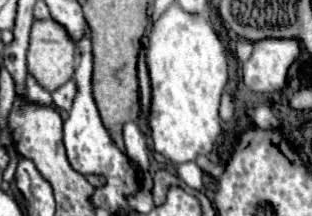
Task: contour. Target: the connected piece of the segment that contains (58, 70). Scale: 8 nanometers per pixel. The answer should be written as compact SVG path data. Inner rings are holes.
M51 18L41 20L41 22L35 20L33 28L31 28L31 44L27 50L27 70L37 80L37 84L41 88L45 88L47 92L57 90L59 86L63 86L67 80L73 78L75 64L77 64L77 46L65 34L65 28L57 22L53 22Z

